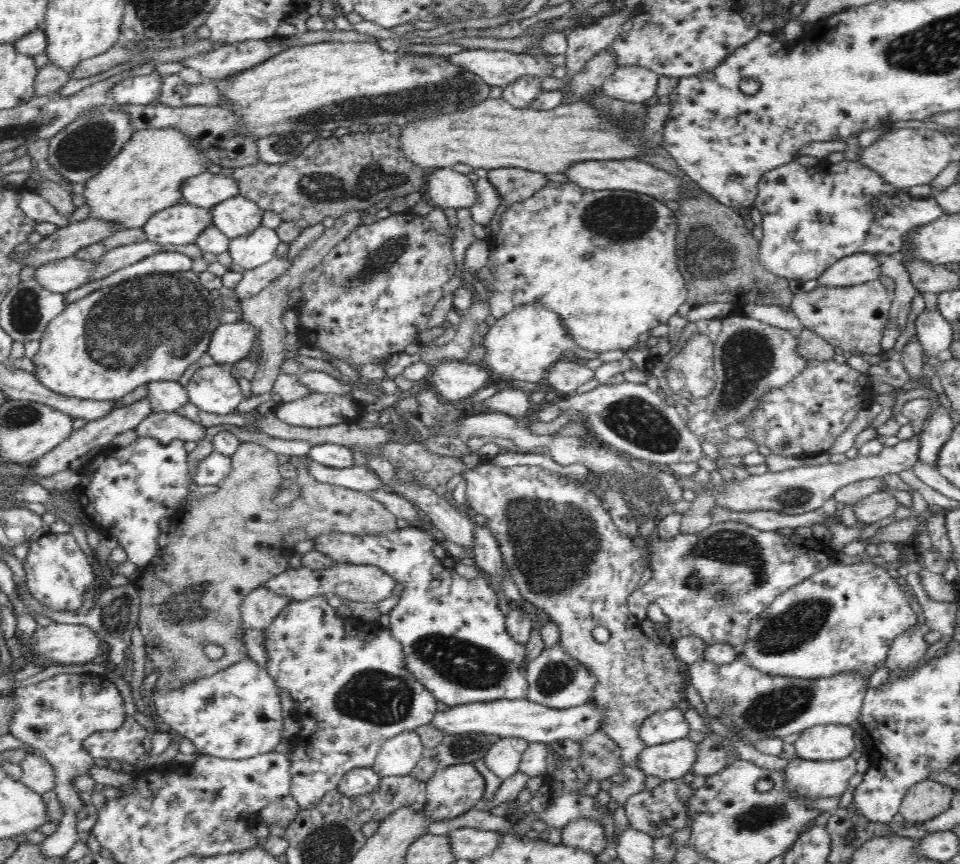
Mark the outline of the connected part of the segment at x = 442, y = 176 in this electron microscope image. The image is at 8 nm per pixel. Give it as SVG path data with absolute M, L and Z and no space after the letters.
M449 167L430 171L423 194L443 209L470 208L477 199L476 184Z

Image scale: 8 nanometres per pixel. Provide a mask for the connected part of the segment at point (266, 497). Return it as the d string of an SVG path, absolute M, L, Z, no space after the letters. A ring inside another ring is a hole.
M242 441L237 448L237 451L231 456L232 470L227 474L227 477L222 479L216 486L218 491L210 494L200 496L198 500L186 503L184 508L179 508L173 516L170 516L170 529L168 534L168 545L166 548L160 549L157 556L143 568L142 575L138 579L134 580L134 586L139 590L140 595L140 611L138 626L141 630L142 636L146 642L146 659L148 659L154 665L153 670L159 675L155 682L155 690L157 692L168 692L168 690L176 690L176 688L182 688L186 684L196 682L196 680L203 679L205 676L210 676L212 673L218 673L221 670L229 668L232 664L244 658L248 658L248 650L242 640L246 628L243 627L243 620L241 617L240 605L243 603L244 598L261 585L266 584L276 576L279 576L282 572L286 572L289 568L289 560L294 556L294 548L296 544L313 540L320 534L328 534L328 532L343 532L356 536L366 536L366 534L384 534L384 532L390 532L398 530L397 519L390 513L384 504L378 500L374 500L371 496L368 496L365 492L356 491L352 489L344 488L343 486L336 486L328 484L326 482L318 482L309 472L305 466L301 465L298 458L290 460L290 462L296 465L295 481L300 486L300 494L296 497L296 500L292 504L289 504L286 509L280 509L275 500L273 500L274 492L283 482L278 465L278 459L276 459L276 453L270 451L266 447L256 443ZM208 644L216 644L224 649L224 656L219 660L210 660L206 654L204 654L204 647Z

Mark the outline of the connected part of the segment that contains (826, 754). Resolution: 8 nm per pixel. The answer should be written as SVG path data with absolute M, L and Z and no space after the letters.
M820 724L800 732L794 743L796 756L804 760L840 760L854 752L851 725Z

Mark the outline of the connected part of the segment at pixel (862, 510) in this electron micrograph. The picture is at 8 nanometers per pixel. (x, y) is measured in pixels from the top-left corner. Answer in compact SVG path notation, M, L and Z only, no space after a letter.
M878 491L853 504L852 511L860 523L866 523L868 526L884 518L893 517L898 507L900 503L895 497L885 491Z

